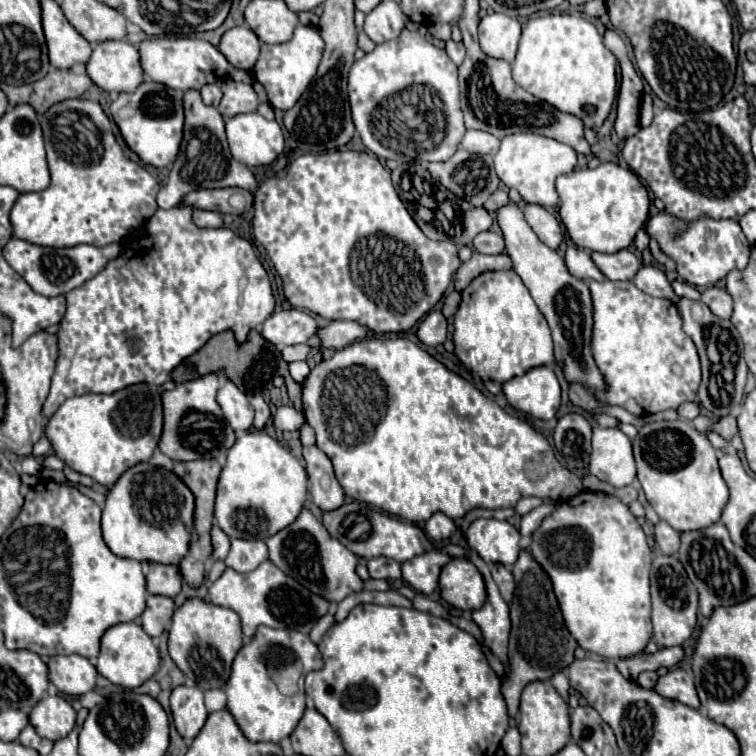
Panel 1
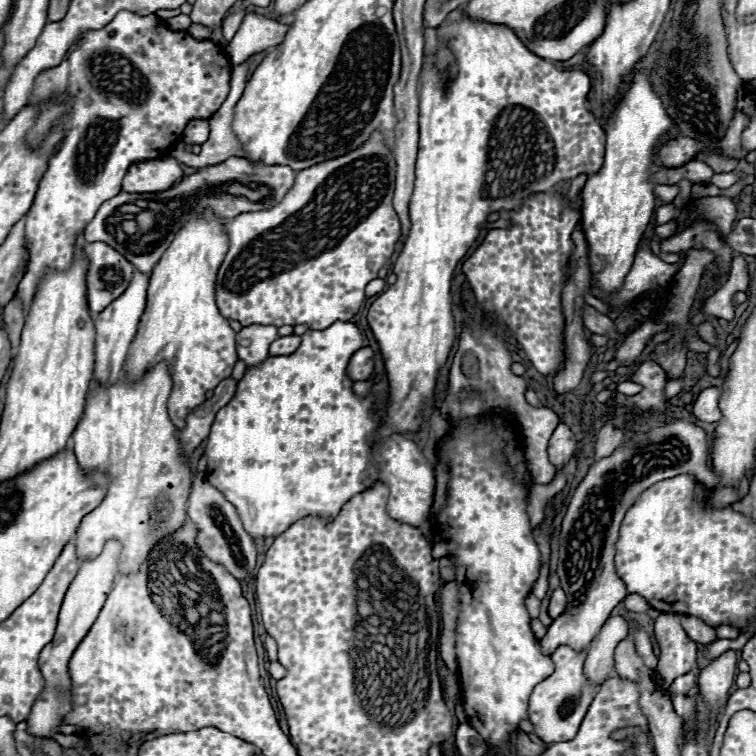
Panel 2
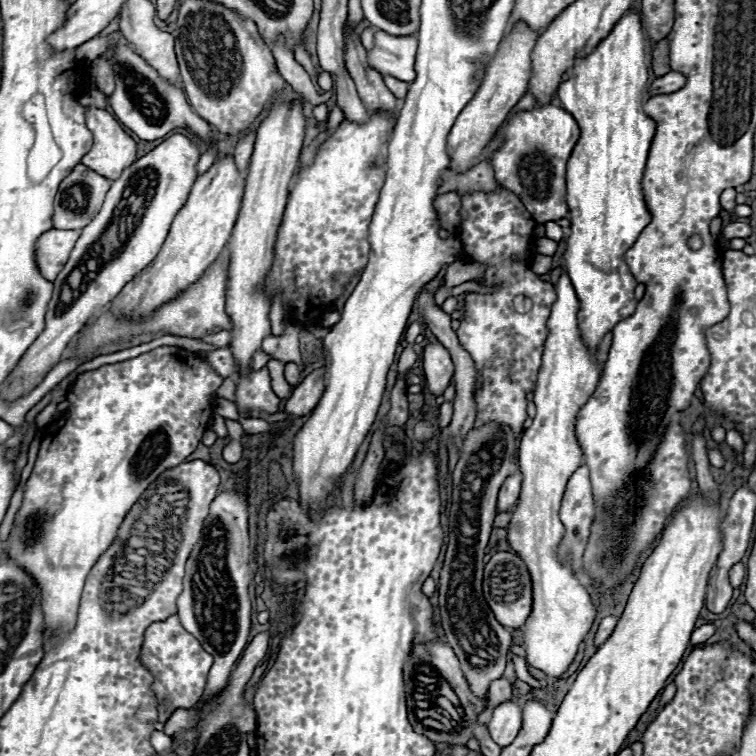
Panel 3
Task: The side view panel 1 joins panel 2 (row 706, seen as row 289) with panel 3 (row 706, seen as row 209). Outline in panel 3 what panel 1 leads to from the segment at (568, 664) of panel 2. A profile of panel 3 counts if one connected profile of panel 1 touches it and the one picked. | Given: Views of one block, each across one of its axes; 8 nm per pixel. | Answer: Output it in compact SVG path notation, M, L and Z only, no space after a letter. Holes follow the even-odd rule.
M506 702L494 710L494 716L488 724L488 732L492 740L500 748L504 748L512 744L512 740L516 738L516 734L520 732L520 724L522 724L522 708L516 702Z

